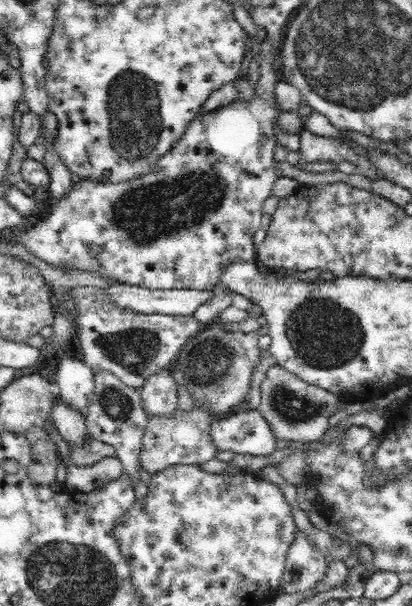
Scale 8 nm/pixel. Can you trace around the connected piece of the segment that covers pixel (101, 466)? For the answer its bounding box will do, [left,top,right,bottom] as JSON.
[64,456,123,494]

